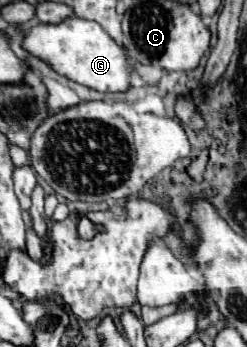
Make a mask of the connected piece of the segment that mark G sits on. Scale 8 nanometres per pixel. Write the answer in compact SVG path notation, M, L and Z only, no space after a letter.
M69 17L59 25L37 25L25 29L23 47L47 61L51 69L69 77L75 83L87 85L101 93L127 93L131 89L131 61L123 45L119 45L113 37L109 37L101 25L95 21Z

